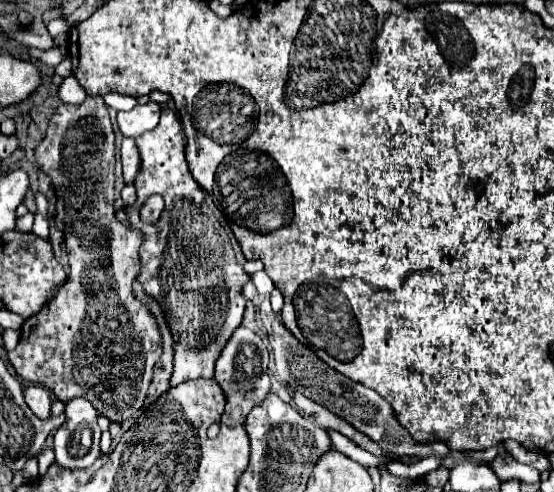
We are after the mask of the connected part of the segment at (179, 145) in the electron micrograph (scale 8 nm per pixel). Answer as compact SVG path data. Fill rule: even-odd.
M164 106L158 126L136 138L136 146L140 150L140 172L134 180L138 200L134 206L126 208L126 216L130 226L144 234L144 244L140 248L142 270L138 280L146 294L154 296L164 308L176 342L170 384L176 386L182 380L214 378L214 362L242 322L246 300L242 298L240 288L250 276L236 264L226 230L188 170L184 136L176 114ZM152 194L160 194L166 206L158 222L146 224L138 214Z

